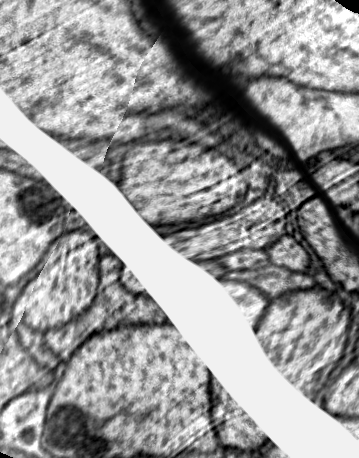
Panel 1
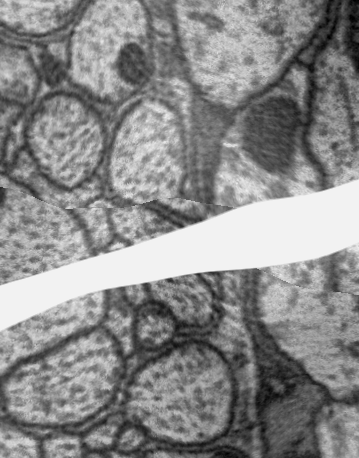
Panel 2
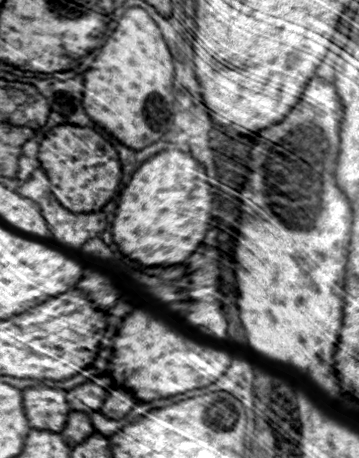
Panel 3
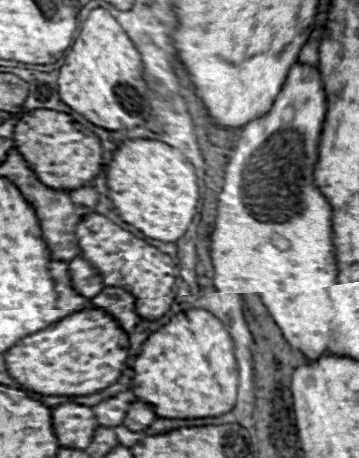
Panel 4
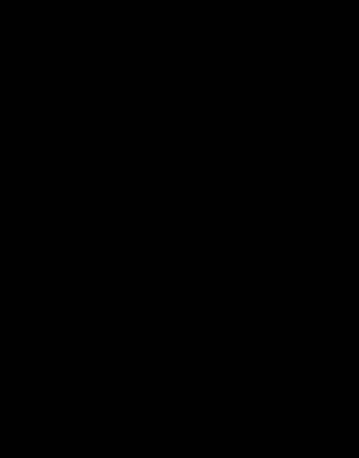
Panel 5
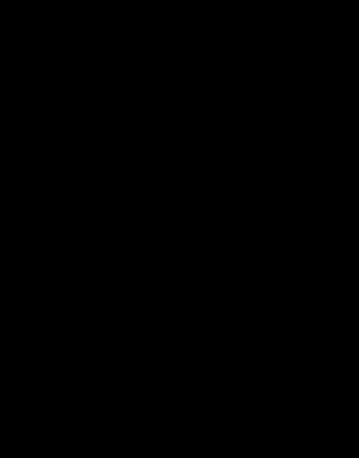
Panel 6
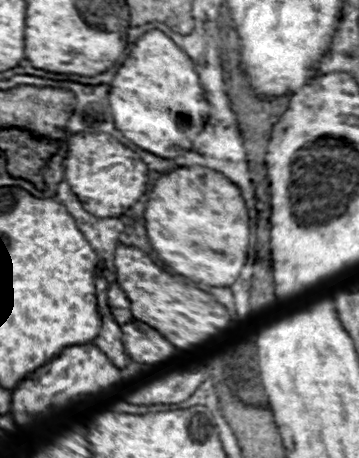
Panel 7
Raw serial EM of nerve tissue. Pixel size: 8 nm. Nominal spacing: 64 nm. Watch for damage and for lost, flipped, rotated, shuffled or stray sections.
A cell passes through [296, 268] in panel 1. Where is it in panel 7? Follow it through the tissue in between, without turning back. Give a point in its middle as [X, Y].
[144, 344]

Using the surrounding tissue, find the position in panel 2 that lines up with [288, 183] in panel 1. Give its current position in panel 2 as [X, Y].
[235, 328]

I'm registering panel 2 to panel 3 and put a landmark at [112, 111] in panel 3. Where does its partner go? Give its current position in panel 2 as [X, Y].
[94, 72]

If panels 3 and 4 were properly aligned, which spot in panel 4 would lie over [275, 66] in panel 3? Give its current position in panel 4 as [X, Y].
[266, 57]

